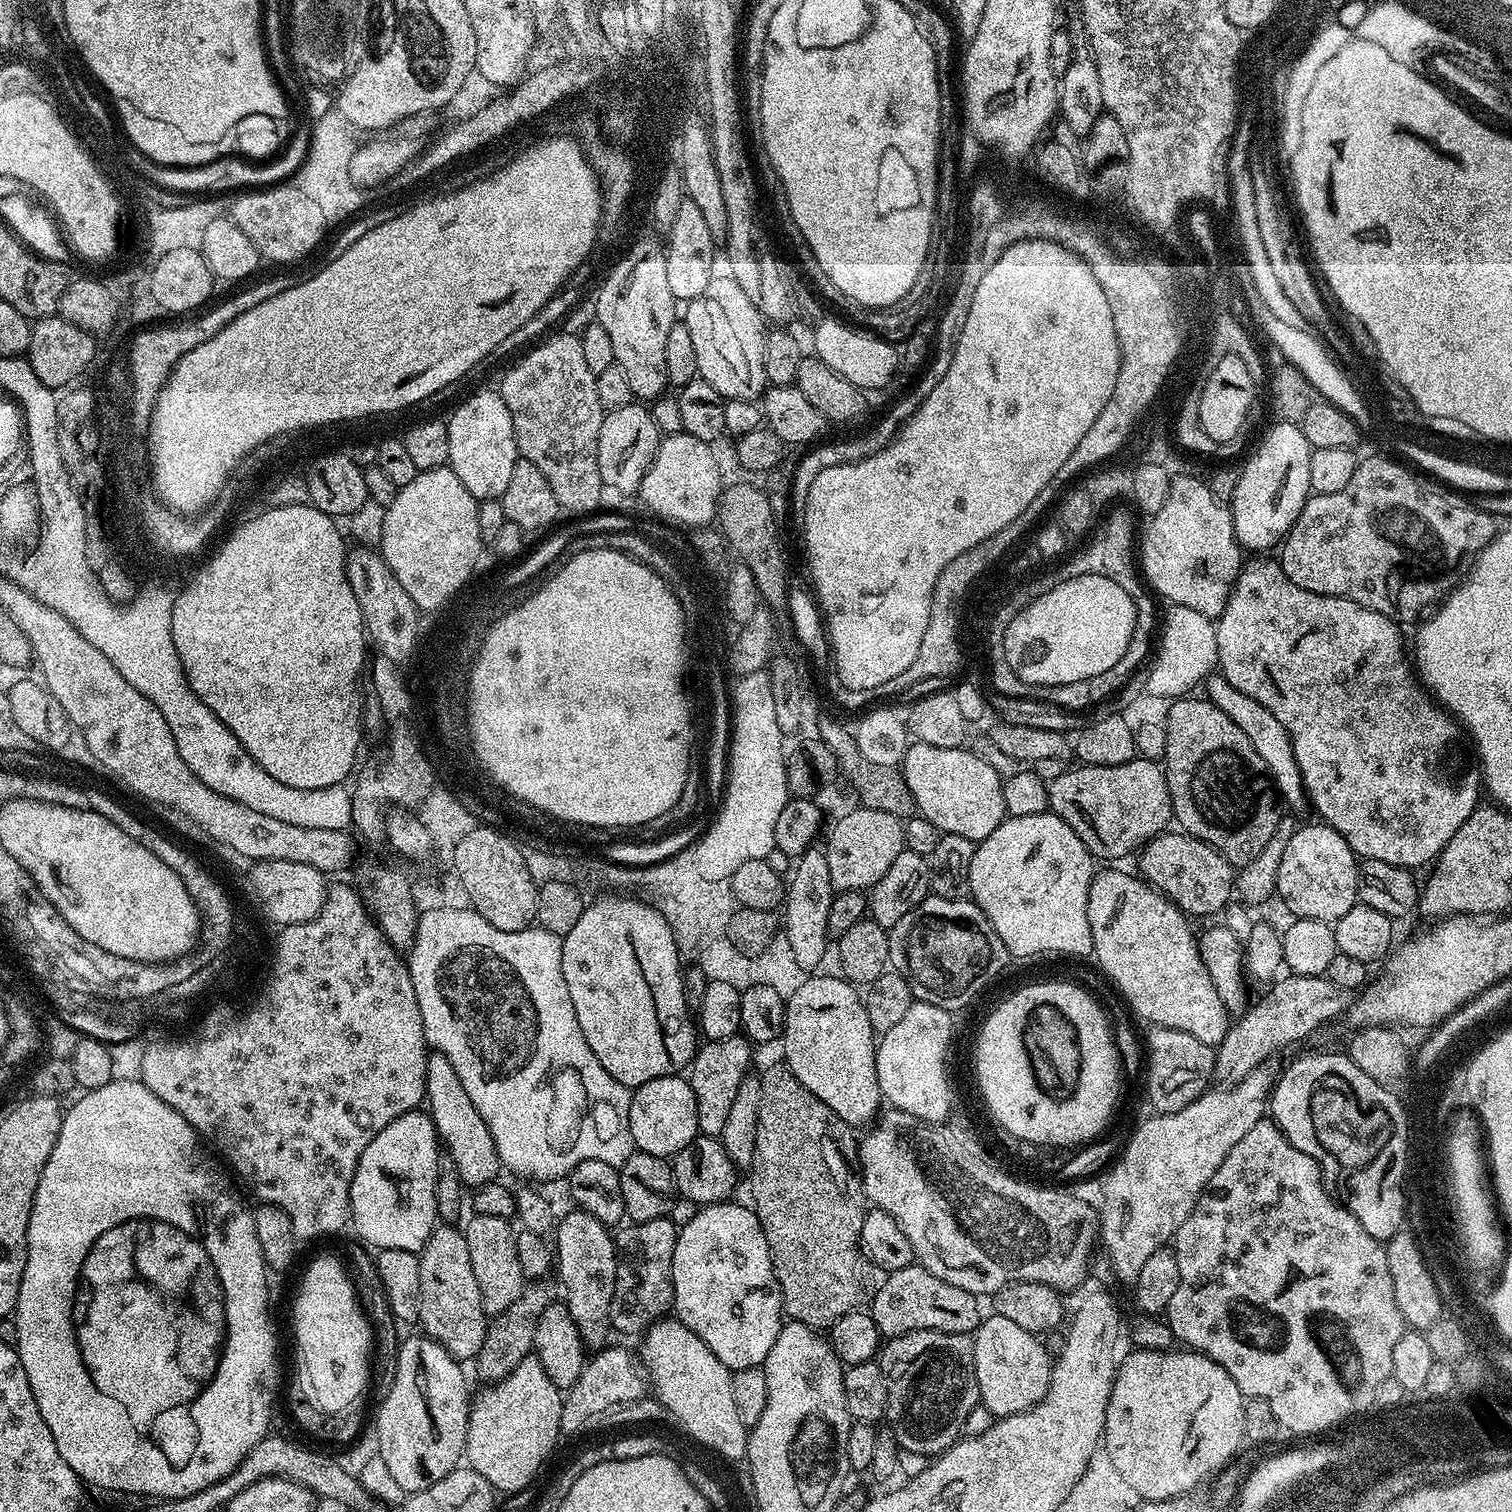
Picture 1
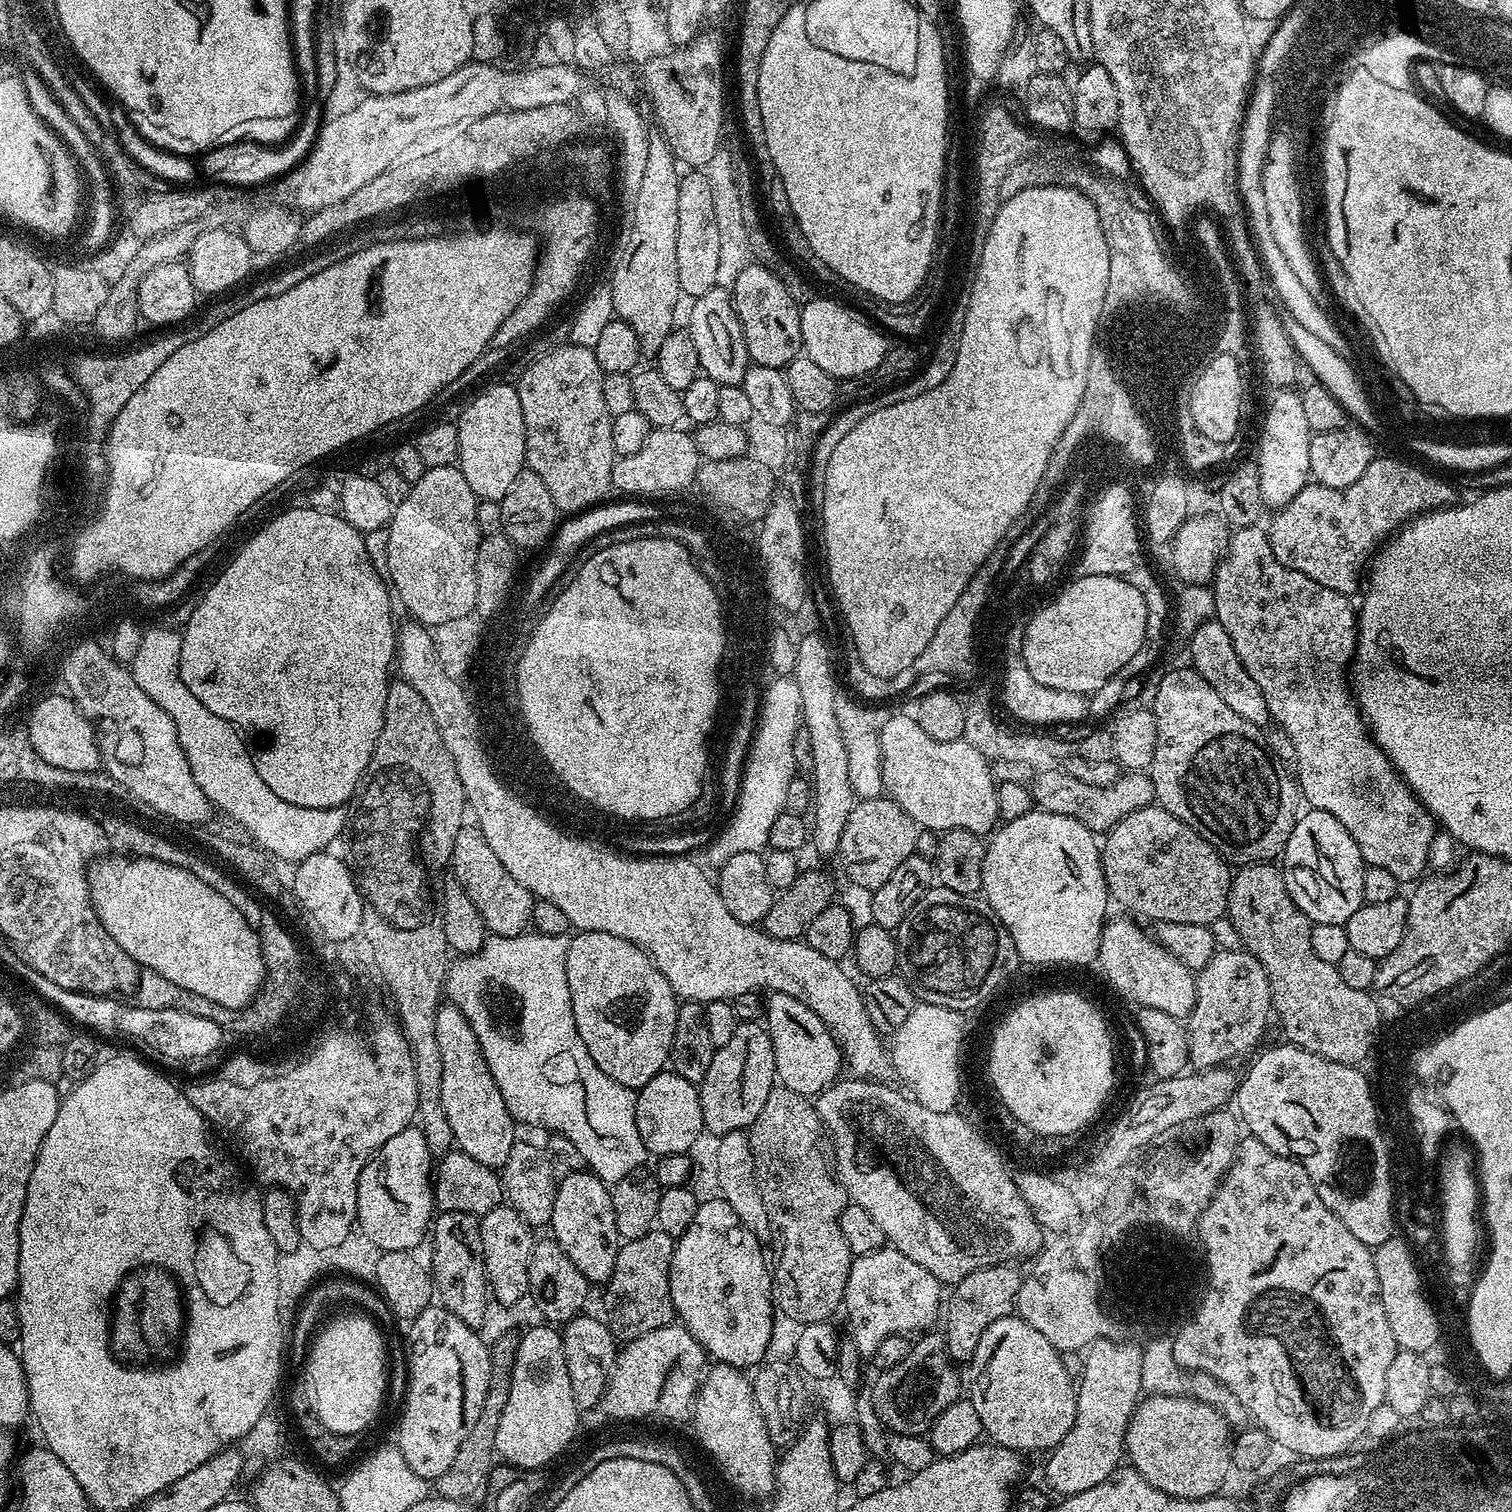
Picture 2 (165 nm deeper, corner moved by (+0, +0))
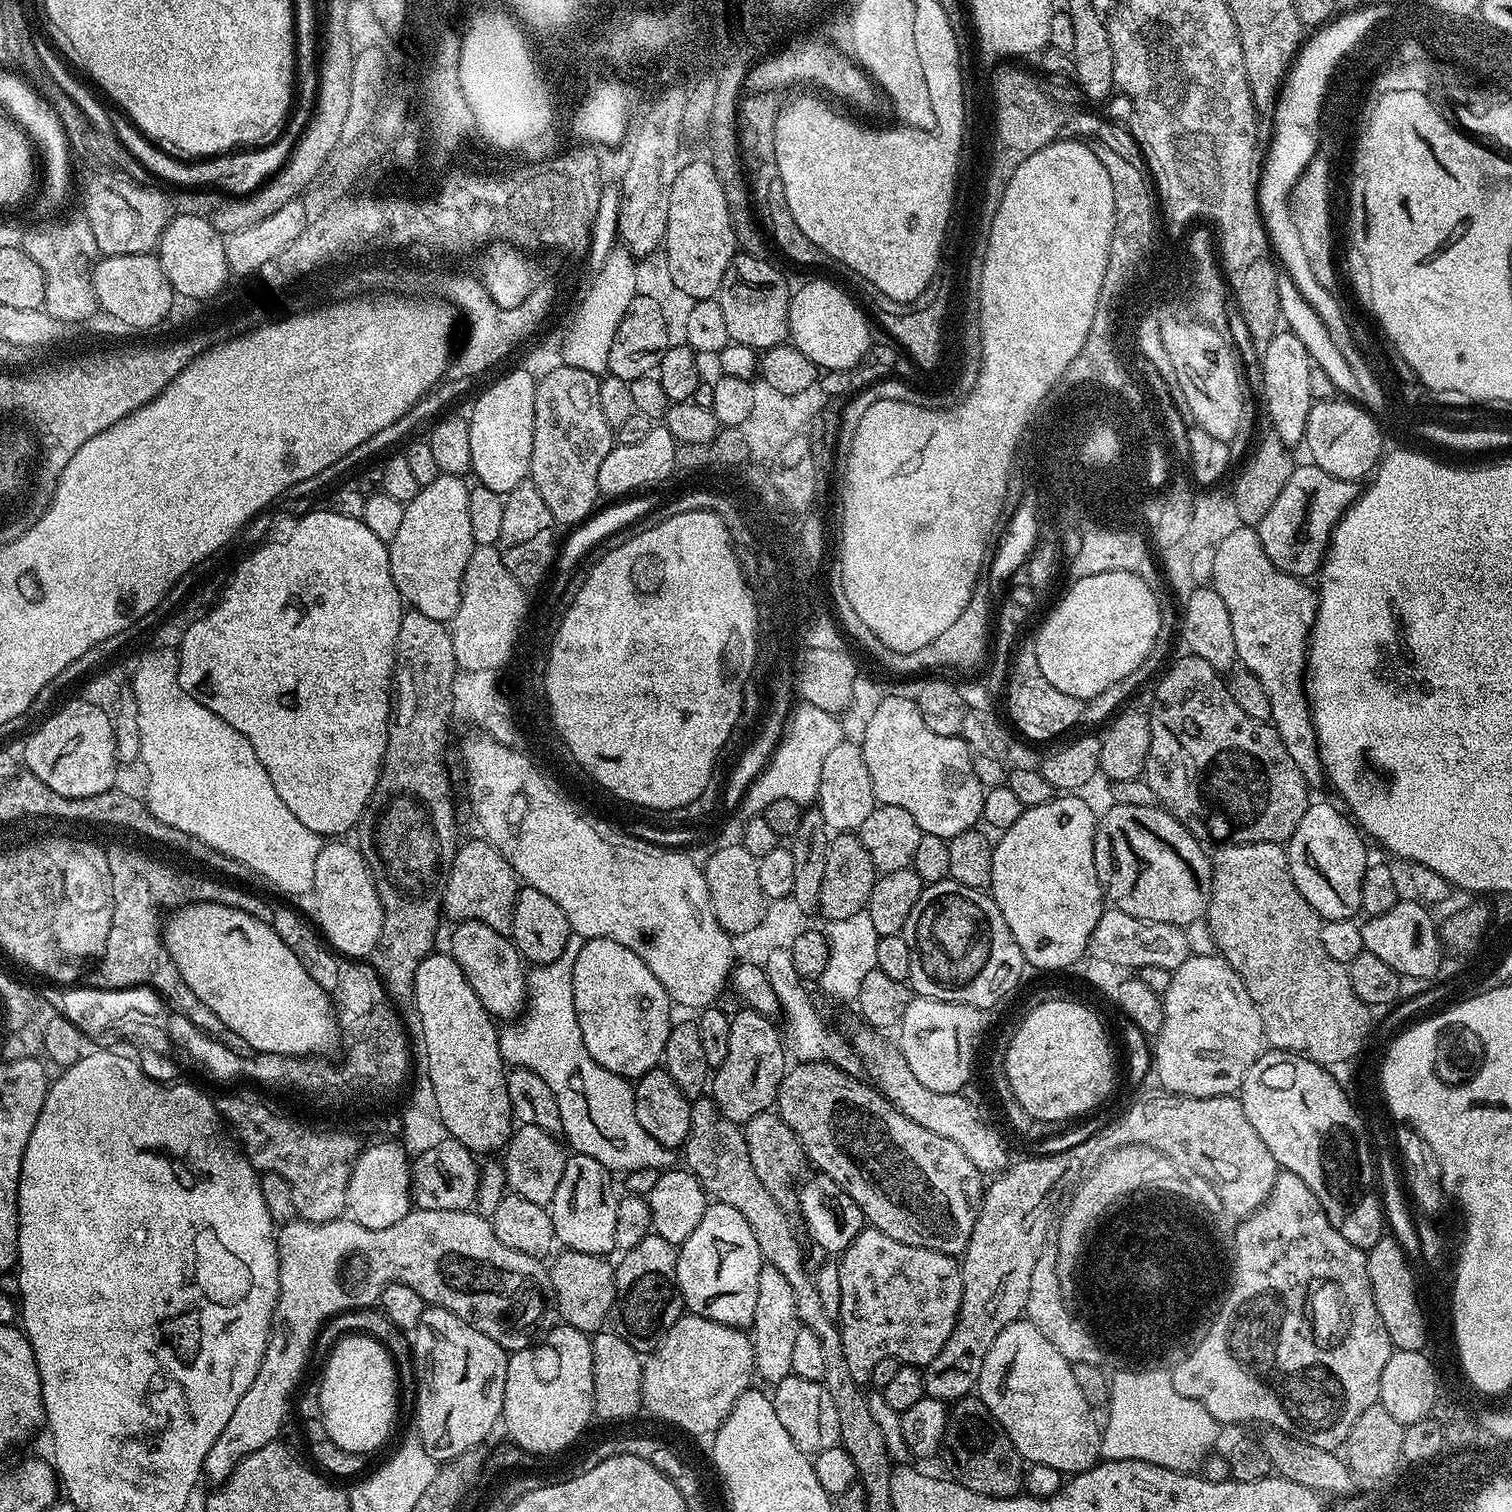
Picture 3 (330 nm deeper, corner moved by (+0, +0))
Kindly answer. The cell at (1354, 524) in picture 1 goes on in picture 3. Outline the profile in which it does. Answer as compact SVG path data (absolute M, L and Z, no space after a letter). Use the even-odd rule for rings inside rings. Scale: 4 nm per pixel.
M1314 463L1293 467L1286 486L1282 486L1282 494L1278 494L1274 506L1270 506L1266 518L1262 518L1258 526L1266 558L1292 576L1315 577L1324 563L1333 528L1344 510L1360 497L1361 491L1357 481L1334 478L1334 474L1326 474L1326 470Z

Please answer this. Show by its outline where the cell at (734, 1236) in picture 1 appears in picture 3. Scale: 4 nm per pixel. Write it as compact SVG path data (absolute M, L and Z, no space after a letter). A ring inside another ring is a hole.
M712 1202L709 1203L706 1214L702 1214L702 1222L698 1222L694 1234L690 1234L690 1238L679 1245L676 1253L676 1286L680 1289L680 1297L684 1299L685 1309L691 1315L744 1330L754 1318L754 1306L758 1303L758 1274L764 1265L758 1242L754 1242L754 1234L746 1223L746 1218L742 1218L734 1206Z

